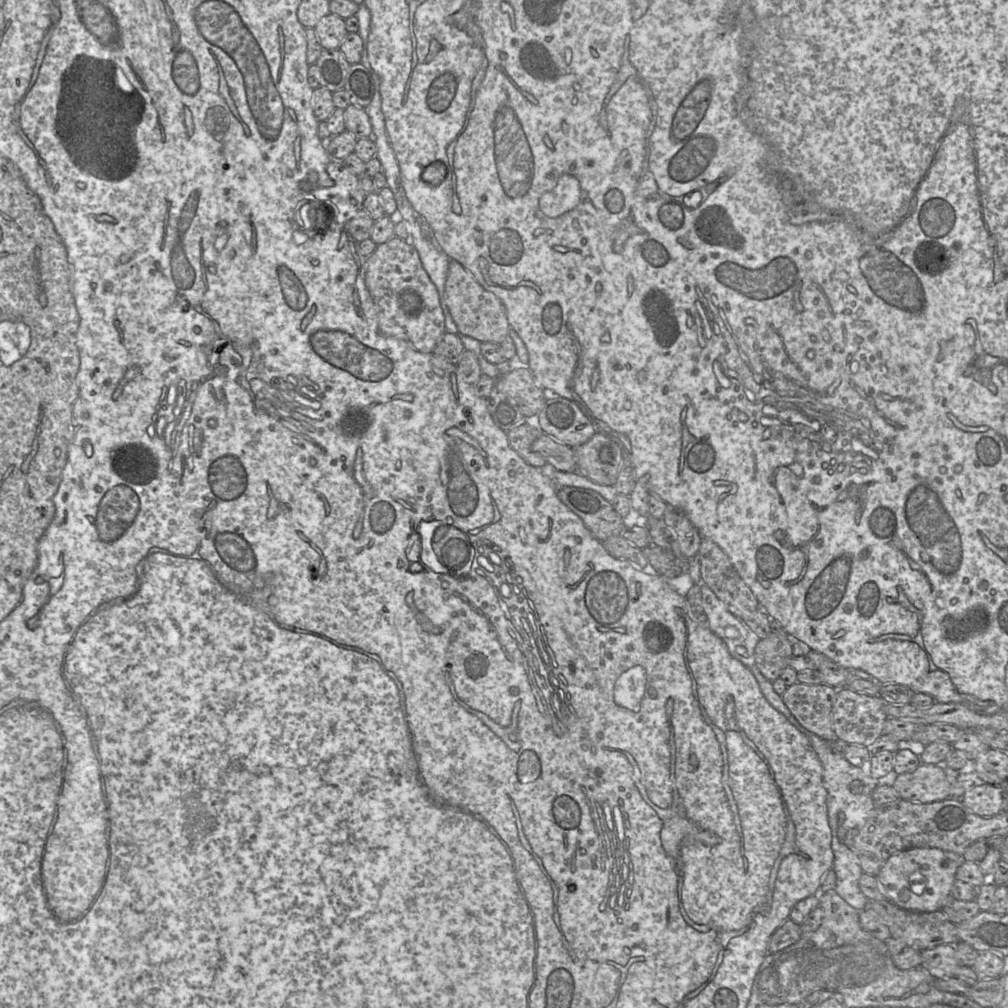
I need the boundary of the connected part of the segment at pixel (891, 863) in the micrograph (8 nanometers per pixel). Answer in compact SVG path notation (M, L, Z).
M911 848L893 854L876 876L884 899L913 912L942 910L951 895L963 856L939 848Z

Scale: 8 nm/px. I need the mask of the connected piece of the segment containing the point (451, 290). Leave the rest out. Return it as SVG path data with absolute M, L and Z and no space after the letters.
M451 259L445 282L445 295L449 312L459 332L479 342L501 343L511 326L501 300L483 286L458 261Z

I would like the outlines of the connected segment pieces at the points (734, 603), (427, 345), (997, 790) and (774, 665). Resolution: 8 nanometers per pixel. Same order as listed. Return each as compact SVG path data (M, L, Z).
M703 538L697 556L700 559L701 584L706 584L732 614L742 619L760 608L758 599L735 570L726 552L717 543Z
M396 236L377 245L375 251L365 259L365 285L373 300L377 327L382 334L404 340L421 352L433 351L445 333L444 314L438 291L422 267L418 251L413 245Z
M982 783L968 789L961 800L972 813L992 817L1004 809L1005 793L1000 786Z
M770 633L768 637L760 639L755 648L755 662L759 671L769 681L778 679L782 671L788 667L793 656L793 641L791 635L780 638Z

